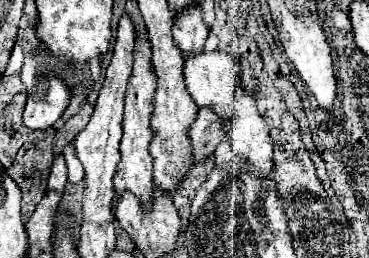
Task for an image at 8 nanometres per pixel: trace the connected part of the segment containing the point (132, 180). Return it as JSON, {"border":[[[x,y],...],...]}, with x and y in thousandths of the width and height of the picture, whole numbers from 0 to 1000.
{"border":[[[369,120],[369,205],[363,205],[363,275],[358,275],[358,306],[347,314],[347,345],[341,345],[341,415],[336,415],[336,469],[331,469],[331,547],[325,547],[325,632],[309,678],[309,717],[314,740],[358,740],[363,756],[379,764],[385,795],[396,810],[407,810],[407,779],[412,779],[412,609],[407,609],[407,554],[417,531],[417,500],[407,484],[407,438],[412,438],[412,376],[417,376],[417,345],[423,345],[423,283],[412,260],[412,190],[407,190],[407,159],[401,159],[401,128],[379,136]]]}

